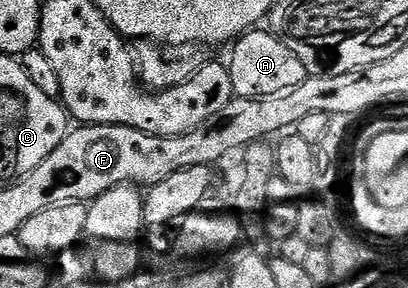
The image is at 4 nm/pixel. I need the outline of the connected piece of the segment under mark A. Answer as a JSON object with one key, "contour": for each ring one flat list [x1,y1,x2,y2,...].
{"contour":[[253,28,247,34,240,35,231,47,232,59,226,65,232,81,232,93,237,98,253,98,254,96,274,96,274,92,283,92,286,88,294,88,294,84,302,84,308,78,308,69,286,48,279,36,268,28]]}

